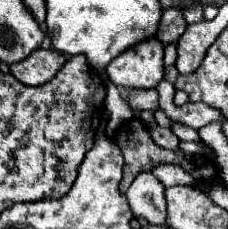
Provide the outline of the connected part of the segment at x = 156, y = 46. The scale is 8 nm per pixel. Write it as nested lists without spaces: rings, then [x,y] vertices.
[[[149,38],[145,42],[139,42],[133,48],[127,48],[121,52],[119,58],[113,58],[107,66],[107,76],[115,86],[123,88],[155,88],[157,82],[163,78],[163,44],[159,38]]]

